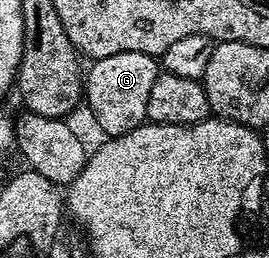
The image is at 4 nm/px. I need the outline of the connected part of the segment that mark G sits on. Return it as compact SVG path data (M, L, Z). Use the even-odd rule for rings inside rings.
M127 51L119 55L96 58L84 74L84 100L99 119L108 138L127 135L135 127L146 124L147 99L159 72L159 61L154 54Z

